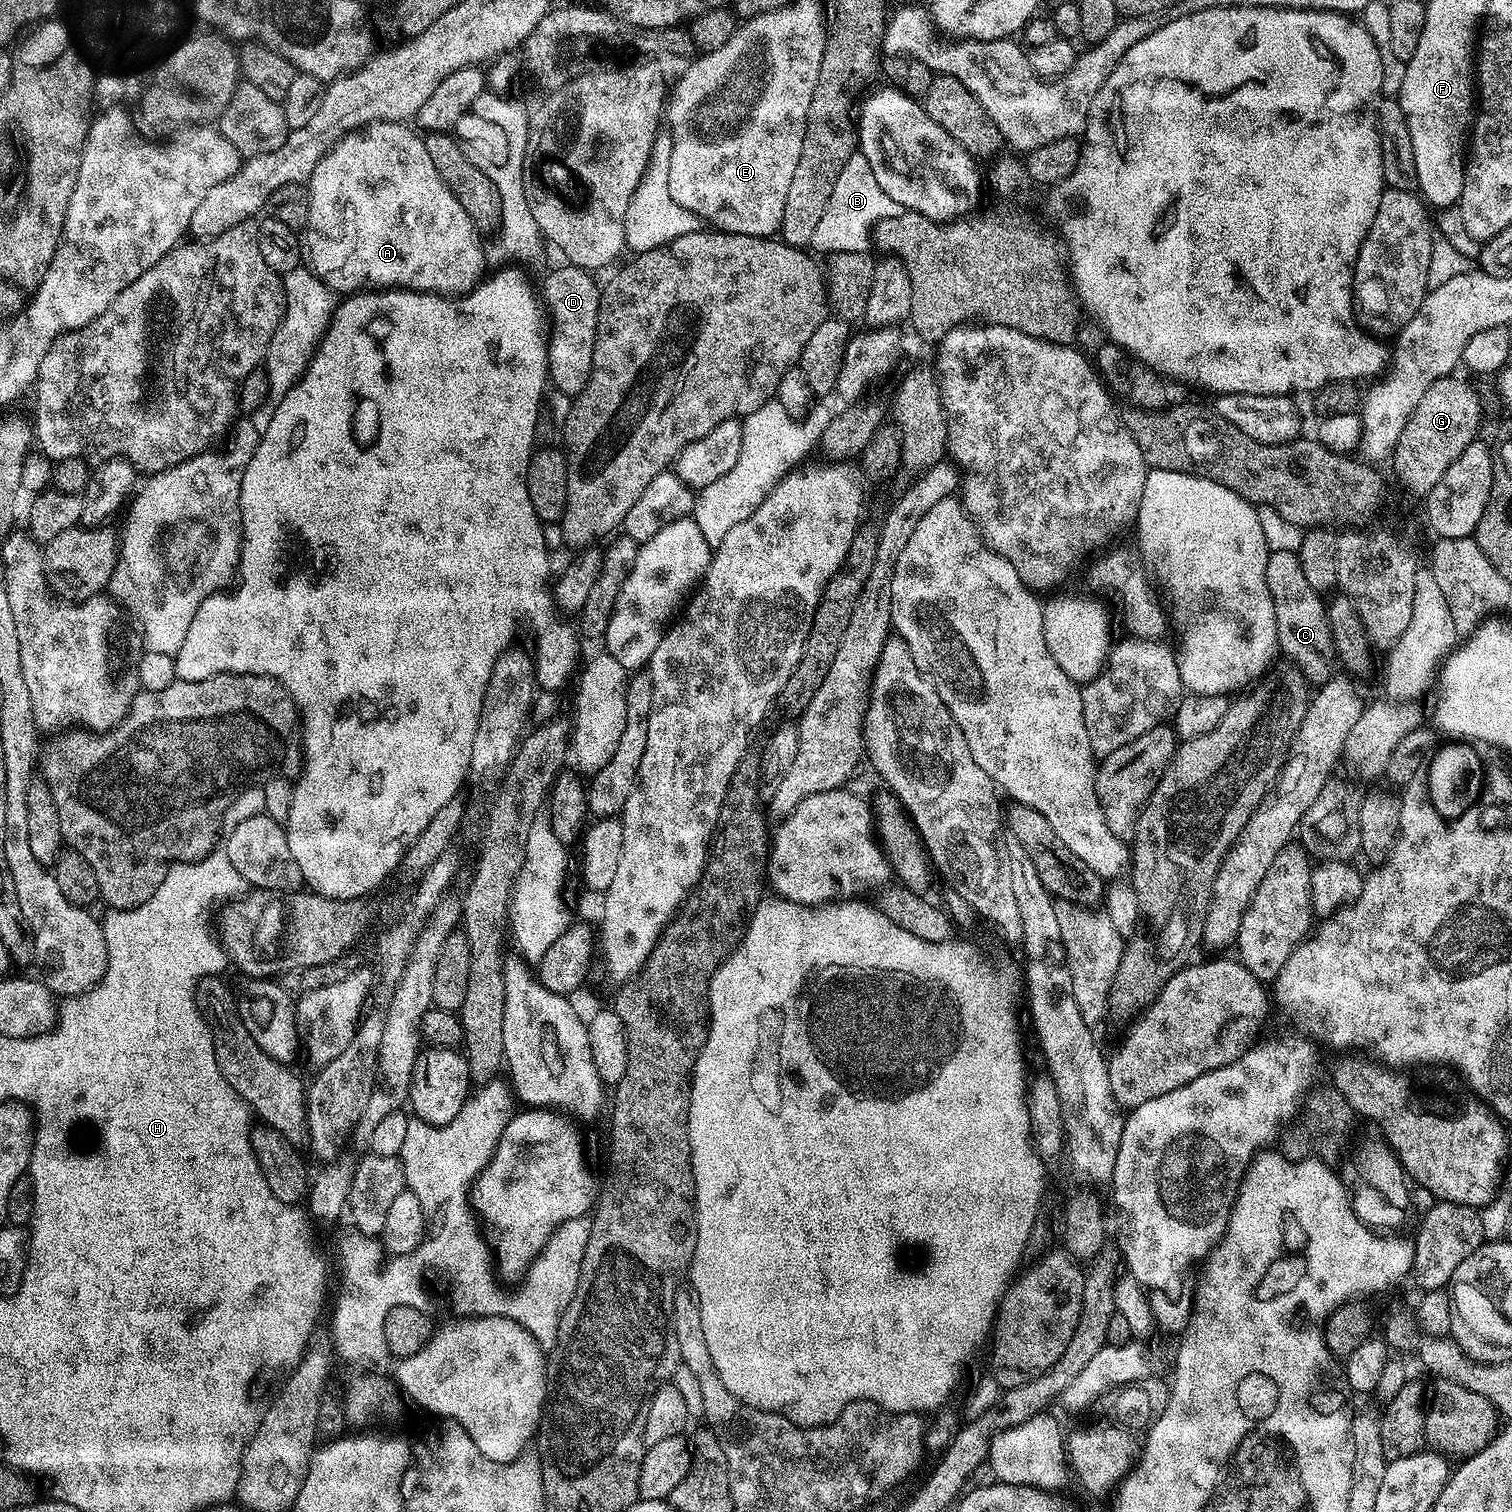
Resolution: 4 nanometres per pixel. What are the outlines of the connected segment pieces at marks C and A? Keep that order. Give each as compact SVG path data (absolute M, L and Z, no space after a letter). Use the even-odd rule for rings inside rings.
M1290 550L1268 553L1266 562L1266 586L1270 586L1270 602L1274 602L1276 642L1285 661L1291 662L1309 685L1325 684L1337 671L1338 657L1332 641L1326 600L1310 586L1302 575L1299 555Z
M381 120L379 124L368 125L363 131L348 133L336 143L336 147L331 152L324 155L322 162L318 162L312 179L307 185L310 214L308 215L308 227L300 232L300 254L307 271L314 273L317 281L331 289L333 293L355 294L361 290L400 289L431 292L455 298L472 291L485 275L484 248L480 245L482 233L476 229L474 222L470 222L470 214L462 210L462 202L458 202L458 198L454 198L446 182L438 178L438 170L434 170L434 162L430 162L430 154L426 154L423 139L419 135L416 137L408 127L409 125L404 122Z

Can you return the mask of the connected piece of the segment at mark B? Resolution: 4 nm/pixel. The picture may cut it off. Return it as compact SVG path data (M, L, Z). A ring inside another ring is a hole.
M853 154L844 164L844 169L838 174L838 182L834 182L834 190L830 194L830 202L826 202L826 210L822 210L822 218L814 229L810 241L813 253L828 252L868 252L870 244L860 240L864 235L875 229L876 223L886 218L900 216L906 209L882 186L878 186L878 178L874 178L874 170L870 170L870 162L862 154ZM816 251L816 252L815 252Z

